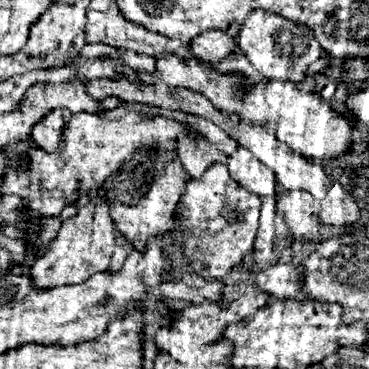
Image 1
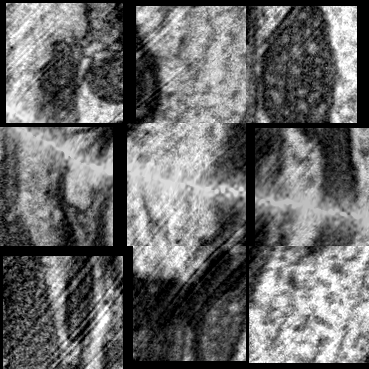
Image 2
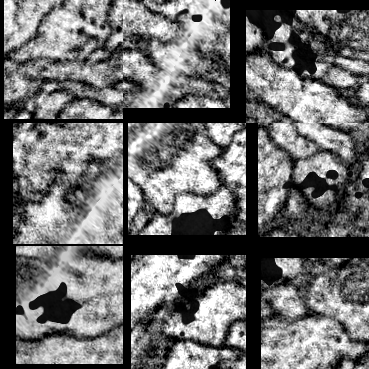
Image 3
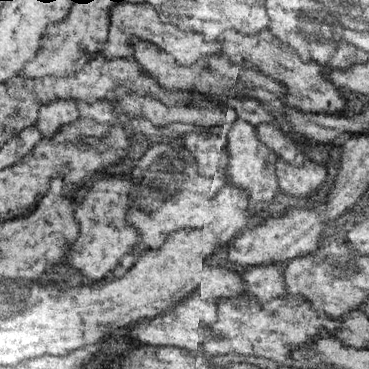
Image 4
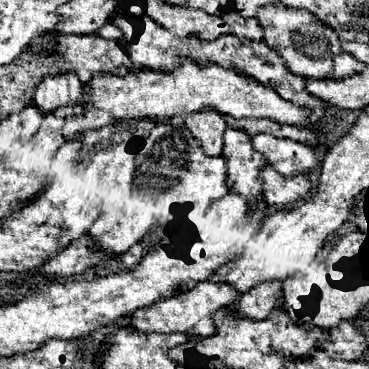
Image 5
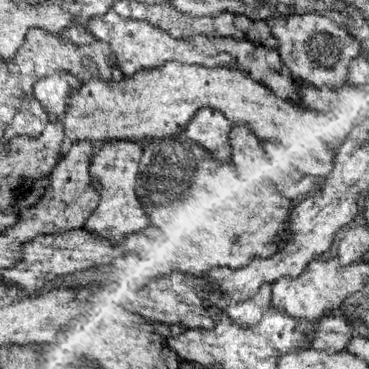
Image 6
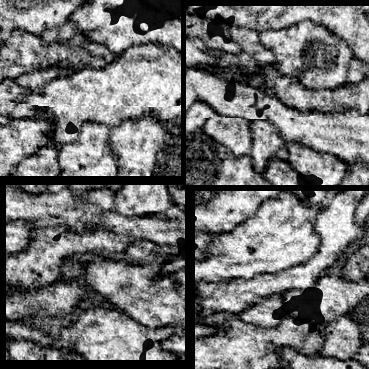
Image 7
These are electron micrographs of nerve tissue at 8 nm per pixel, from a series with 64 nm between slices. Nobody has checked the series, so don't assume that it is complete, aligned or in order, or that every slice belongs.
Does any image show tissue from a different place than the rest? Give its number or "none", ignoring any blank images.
2

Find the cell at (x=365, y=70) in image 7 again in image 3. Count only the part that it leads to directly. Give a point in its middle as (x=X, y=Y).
(x=340, y=79)

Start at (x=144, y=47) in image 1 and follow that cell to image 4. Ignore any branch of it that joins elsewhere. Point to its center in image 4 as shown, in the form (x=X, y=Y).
(x=129, y=22)

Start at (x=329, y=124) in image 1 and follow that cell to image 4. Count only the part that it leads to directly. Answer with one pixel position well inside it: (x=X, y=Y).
(x=310, y=92)

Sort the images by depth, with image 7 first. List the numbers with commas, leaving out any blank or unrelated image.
7, 6, 5, 4, 3, 1

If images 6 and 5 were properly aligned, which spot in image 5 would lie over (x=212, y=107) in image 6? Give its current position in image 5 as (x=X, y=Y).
(x=211, y=99)

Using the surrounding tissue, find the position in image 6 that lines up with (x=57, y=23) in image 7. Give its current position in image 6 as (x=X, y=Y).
(x=67, y=29)

